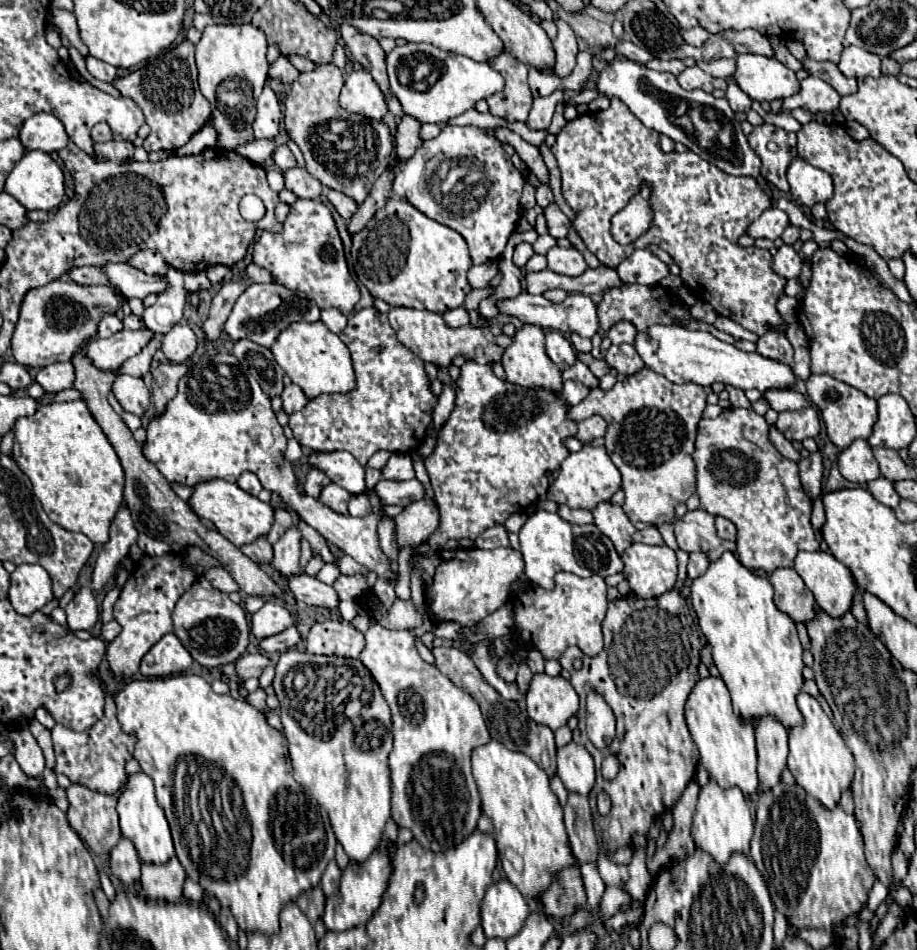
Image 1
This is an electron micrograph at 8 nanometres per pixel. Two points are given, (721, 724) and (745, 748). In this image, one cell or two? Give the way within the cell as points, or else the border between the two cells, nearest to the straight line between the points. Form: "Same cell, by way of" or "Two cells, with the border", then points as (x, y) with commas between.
Same cell, by way of (731, 740)

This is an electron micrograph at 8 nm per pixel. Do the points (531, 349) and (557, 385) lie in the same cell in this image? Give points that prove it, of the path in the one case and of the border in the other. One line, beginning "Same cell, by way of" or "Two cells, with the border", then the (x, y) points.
Same cell, by way of (543, 367)

